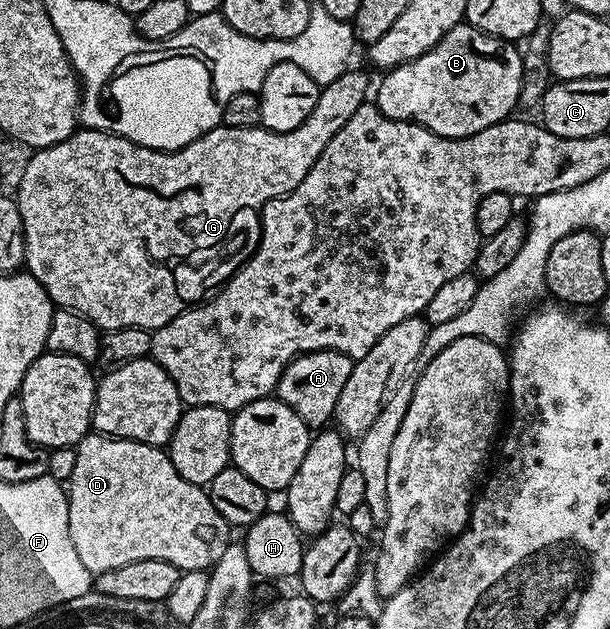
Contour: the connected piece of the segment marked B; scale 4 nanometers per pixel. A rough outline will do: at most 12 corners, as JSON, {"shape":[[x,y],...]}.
{"shape":[[456,24],[377,108],[440,136],[514,115],[521,52]]}

